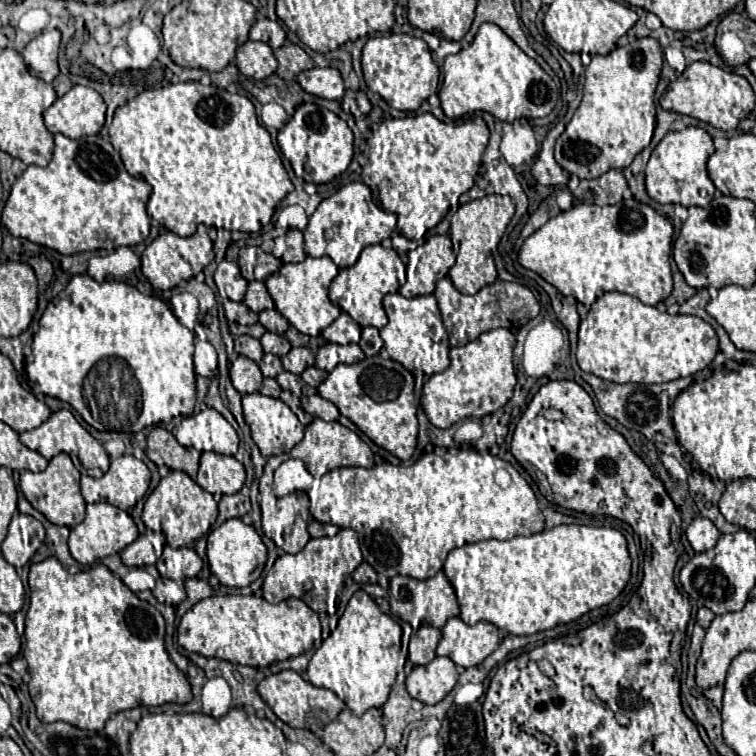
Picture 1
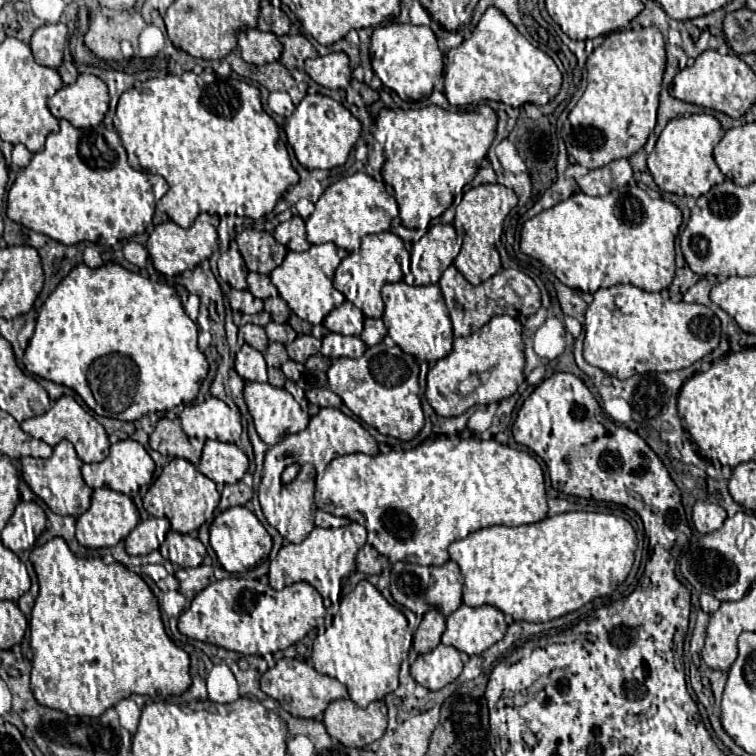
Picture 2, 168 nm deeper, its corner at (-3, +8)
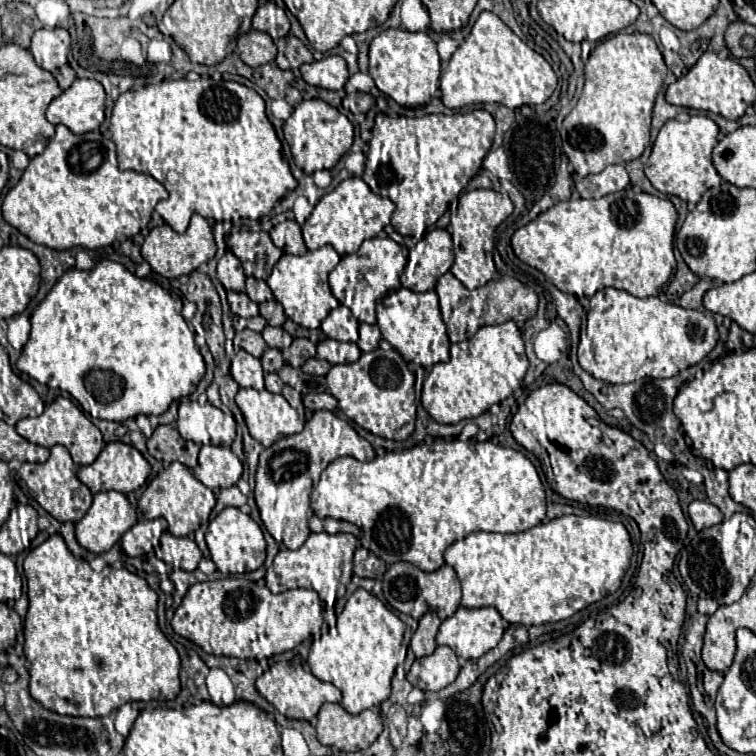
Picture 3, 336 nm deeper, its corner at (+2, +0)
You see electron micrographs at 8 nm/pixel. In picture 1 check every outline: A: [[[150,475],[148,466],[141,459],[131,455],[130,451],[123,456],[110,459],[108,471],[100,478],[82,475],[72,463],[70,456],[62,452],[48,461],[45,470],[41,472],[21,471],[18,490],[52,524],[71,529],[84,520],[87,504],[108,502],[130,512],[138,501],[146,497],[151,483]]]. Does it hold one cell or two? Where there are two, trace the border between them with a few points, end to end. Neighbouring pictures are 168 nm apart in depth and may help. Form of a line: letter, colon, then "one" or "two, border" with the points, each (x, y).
A: two, border (82, 475), (80, 477), (80, 492), (87, 503)

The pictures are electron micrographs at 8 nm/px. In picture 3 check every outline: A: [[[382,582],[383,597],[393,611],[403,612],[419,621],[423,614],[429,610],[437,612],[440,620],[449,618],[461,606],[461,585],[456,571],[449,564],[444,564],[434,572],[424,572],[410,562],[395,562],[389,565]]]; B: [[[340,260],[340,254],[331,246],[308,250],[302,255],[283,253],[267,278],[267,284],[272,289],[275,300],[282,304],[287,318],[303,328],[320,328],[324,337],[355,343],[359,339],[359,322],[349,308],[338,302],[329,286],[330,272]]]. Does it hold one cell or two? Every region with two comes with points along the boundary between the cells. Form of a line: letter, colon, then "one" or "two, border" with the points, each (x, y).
A: one
B: two, border (340, 304), (323, 318), (319, 327)

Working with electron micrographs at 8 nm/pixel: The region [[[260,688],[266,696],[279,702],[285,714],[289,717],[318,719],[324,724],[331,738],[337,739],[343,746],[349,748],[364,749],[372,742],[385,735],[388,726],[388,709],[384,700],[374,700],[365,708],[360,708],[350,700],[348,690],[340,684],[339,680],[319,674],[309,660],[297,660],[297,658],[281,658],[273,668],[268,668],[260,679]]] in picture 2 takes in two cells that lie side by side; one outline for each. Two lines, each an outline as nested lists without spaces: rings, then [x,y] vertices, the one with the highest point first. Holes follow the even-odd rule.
[[[281,658],[273,668],[268,668],[260,679],[260,688],[266,696],[279,702],[289,717],[322,720],[325,709],[340,698],[349,697],[348,690],[339,680],[319,674],[309,660]]]
[[[350,697],[333,700],[321,720],[331,738],[343,746],[364,749],[385,735],[388,709],[384,700],[360,708]]]

